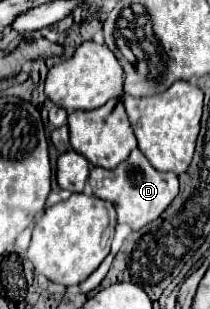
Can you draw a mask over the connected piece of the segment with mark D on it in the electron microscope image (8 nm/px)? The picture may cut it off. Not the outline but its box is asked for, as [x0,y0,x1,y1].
[89,149,179,231]

